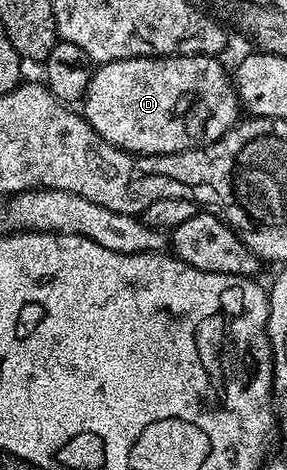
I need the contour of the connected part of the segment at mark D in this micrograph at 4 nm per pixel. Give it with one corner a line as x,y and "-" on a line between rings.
169,54
155,58
123,58
97,65
91,71
88,90
82,99
83,116
98,136
131,154
177,154
214,144
236,125
242,114
233,75
224,71
220,61
211,54

